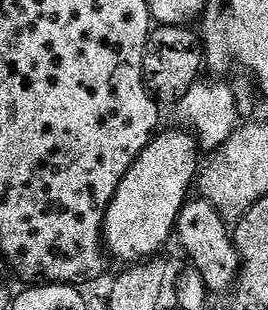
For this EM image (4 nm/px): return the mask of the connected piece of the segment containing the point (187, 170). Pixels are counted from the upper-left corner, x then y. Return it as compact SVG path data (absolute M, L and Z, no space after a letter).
M163 131L154 134L131 169L127 169L105 214L104 246L112 258L114 255L122 259L125 265L156 256L160 252L157 250L174 238L177 218L190 194L189 186L194 186L199 175L196 138L190 132Z

